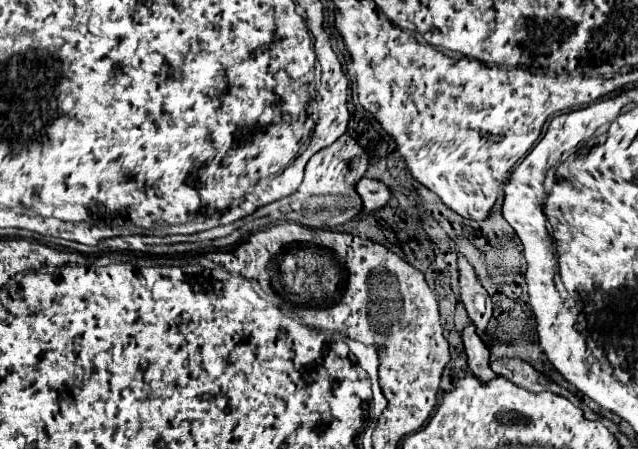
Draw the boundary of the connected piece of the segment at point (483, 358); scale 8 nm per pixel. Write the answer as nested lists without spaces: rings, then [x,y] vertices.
[[[474,324],[466,326],[466,330],[462,332],[462,338],[464,338],[466,356],[468,356],[468,368],[472,370],[472,374],[478,380],[484,380],[484,384],[494,380],[496,374],[490,370],[490,352],[488,352],[486,344],[482,344],[480,336],[476,334]]]

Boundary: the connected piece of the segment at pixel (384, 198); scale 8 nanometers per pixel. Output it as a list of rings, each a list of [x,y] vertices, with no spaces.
[[[362,178],[356,192],[362,198],[362,210],[356,218],[360,218],[362,214],[370,214],[374,210],[380,210],[388,200],[390,200],[390,188],[378,180],[370,180],[370,178]]]

